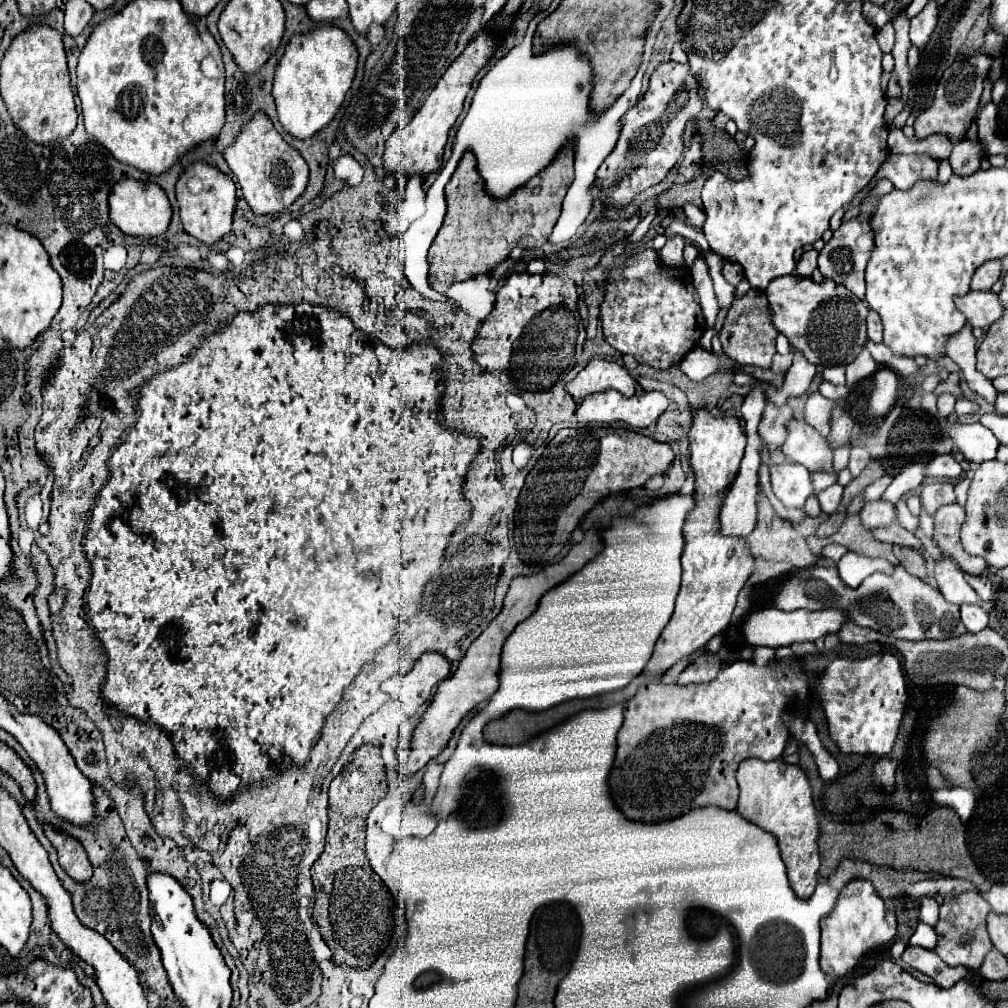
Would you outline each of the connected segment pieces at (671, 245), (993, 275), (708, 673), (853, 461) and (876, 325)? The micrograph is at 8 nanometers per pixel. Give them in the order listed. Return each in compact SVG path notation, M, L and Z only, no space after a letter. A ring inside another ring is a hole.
M681 236L667 238L667 244L659 250L661 264L667 264L667 266L683 266L683 246L685 246L685 240Z
M985 262L971 278L971 290L989 290L1001 278L1001 262Z
M699 652L697 658L693 660L693 664L689 664L681 676L679 676L679 684L697 684L697 682L709 682L717 676L721 668L721 660L719 654L711 654L711 652Z
M857 446L851 448L851 458L849 458L849 470L851 470L851 474L859 476L861 470L869 464L869 460L871 460L871 456L869 456L869 452L865 448L857 448Z
M869 310L869 316L867 316L867 336L873 342L881 342L883 338L883 324L875 310Z

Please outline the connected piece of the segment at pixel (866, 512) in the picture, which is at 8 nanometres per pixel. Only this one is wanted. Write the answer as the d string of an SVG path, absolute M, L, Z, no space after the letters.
M867 502L861 510L861 522L863 526L869 528L879 528L879 526L889 526L897 520L897 508L891 502Z

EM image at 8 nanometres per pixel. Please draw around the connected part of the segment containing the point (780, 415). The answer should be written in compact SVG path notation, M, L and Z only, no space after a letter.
M765 400L765 410L759 422L759 436L769 444L771 450L781 448L785 442L785 422L791 418L791 408L789 404L775 406L773 402Z

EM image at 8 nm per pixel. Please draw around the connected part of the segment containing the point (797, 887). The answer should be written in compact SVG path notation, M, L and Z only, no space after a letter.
M747 758L739 764L737 782L741 790L737 812L745 820L761 826L763 830L771 832L777 838L793 892L799 898L809 898L817 886L819 870L819 848L817 848L819 816L813 806L811 784L807 780L807 774L799 766L787 764L783 758L771 762Z

